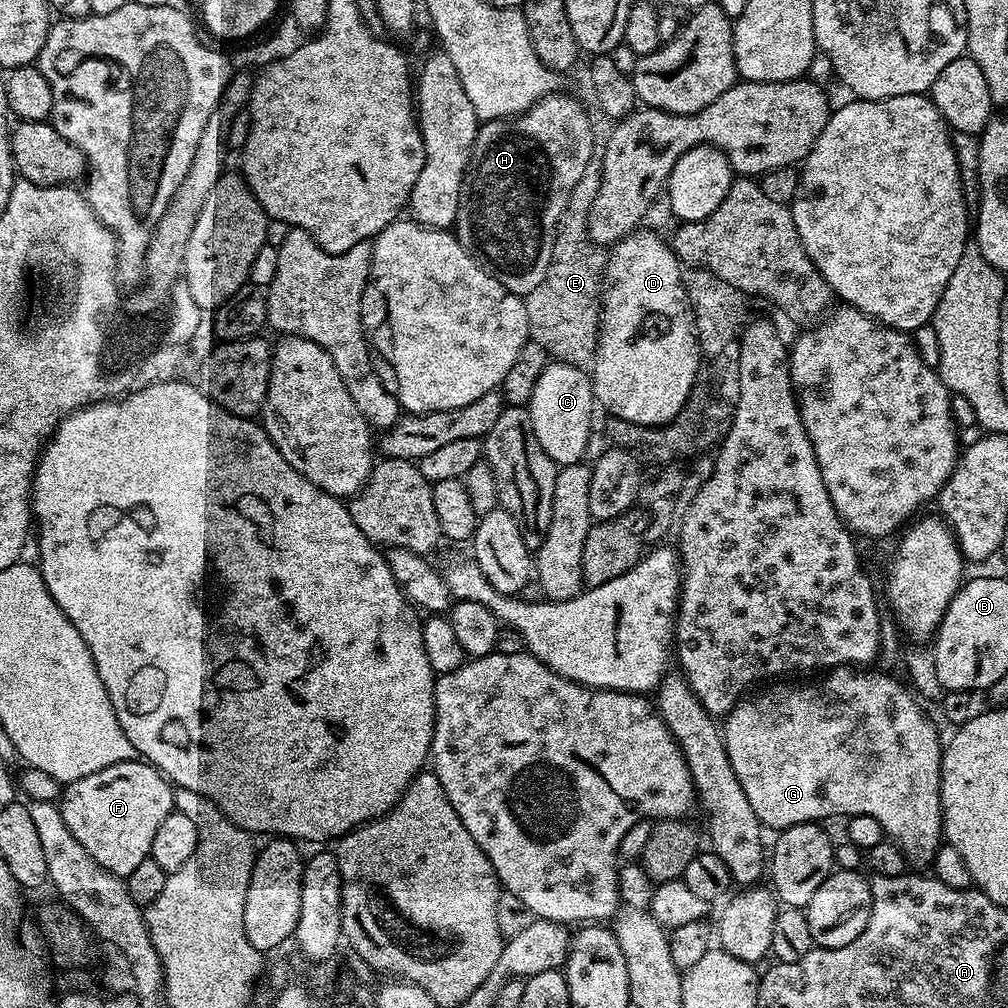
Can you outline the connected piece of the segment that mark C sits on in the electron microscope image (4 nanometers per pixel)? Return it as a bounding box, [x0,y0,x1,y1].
[526,362,594,466]

